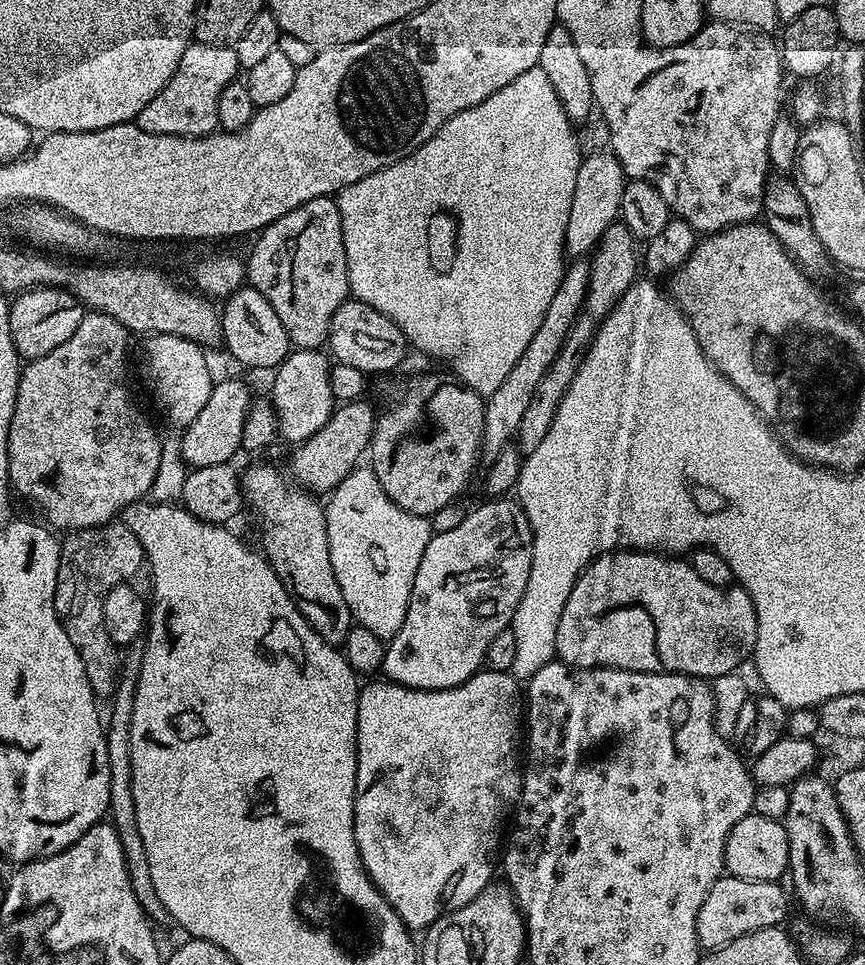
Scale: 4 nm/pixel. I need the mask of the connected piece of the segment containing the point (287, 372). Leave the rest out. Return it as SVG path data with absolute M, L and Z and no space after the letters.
M301 348L289 351L288 356L275 369L274 375L276 377L272 380L270 399L276 411L276 426L281 441L289 440L289 445L295 446L301 444L306 438L318 434L318 430L322 430L322 426L326 426L326 422L334 411L334 401L330 386L331 373L332 364L329 357L323 351L314 348Z

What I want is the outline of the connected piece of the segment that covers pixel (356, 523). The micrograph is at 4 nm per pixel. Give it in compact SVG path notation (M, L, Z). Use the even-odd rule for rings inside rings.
M368 466L353 468L350 475L342 478L337 488L332 489L326 500L324 517L330 566L334 566L334 578L338 578L338 586L346 598L346 606L350 606L353 621L361 628L374 630L374 634L381 636L385 642L391 640L406 618L414 574L418 574L418 562L422 562L422 554L426 554L426 546L434 535L433 521L427 516L410 514L396 505L386 490L382 490L378 478Z

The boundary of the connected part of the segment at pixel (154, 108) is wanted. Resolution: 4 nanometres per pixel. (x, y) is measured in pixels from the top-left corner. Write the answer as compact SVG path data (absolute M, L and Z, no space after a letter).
M193 42L188 45L186 54L182 54L182 62L178 62L178 70L174 70L170 82L158 90L154 102L150 102L146 110L136 115L134 123L146 134L211 136L218 128L218 98L241 72L235 47Z

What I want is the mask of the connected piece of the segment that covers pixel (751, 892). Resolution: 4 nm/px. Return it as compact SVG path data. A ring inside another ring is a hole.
M727 874L721 876L714 886L710 886L706 902L702 902L702 910L698 910L696 929L701 949L730 946L730 942L751 932L783 925L784 915L788 912L788 896L782 885L775 880L758 882Z

